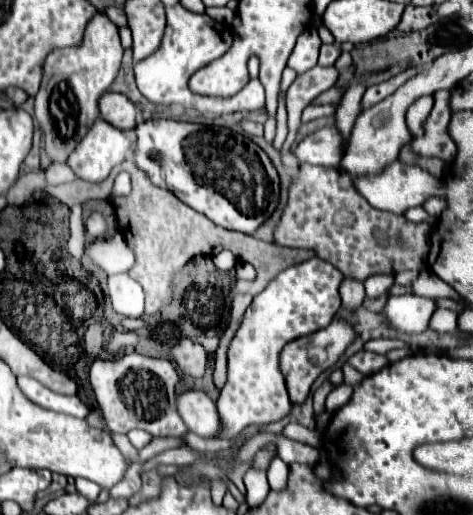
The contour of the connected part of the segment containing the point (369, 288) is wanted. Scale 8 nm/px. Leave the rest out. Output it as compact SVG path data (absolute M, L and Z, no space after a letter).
M373 276L373 278L367 278L365 282L365 296L367 298L379 298L383 294L389 294L393 286L393 276Z

